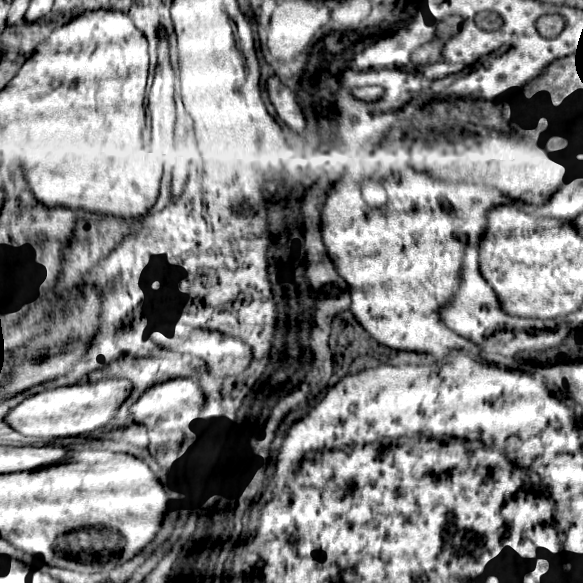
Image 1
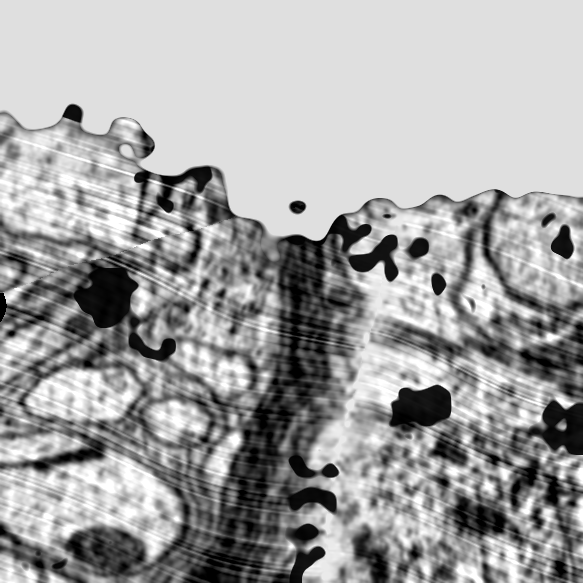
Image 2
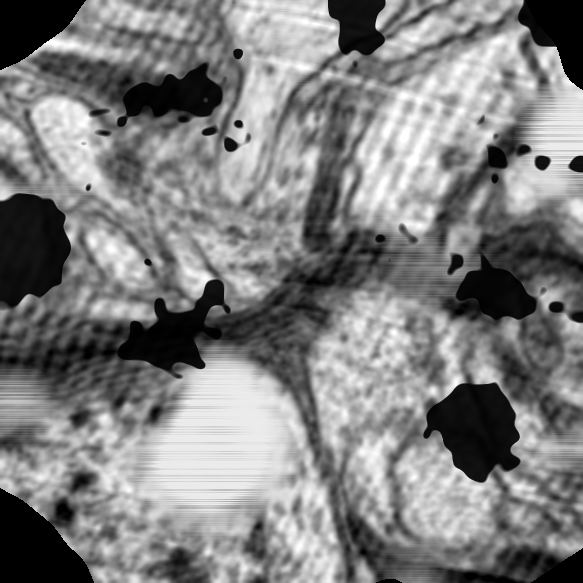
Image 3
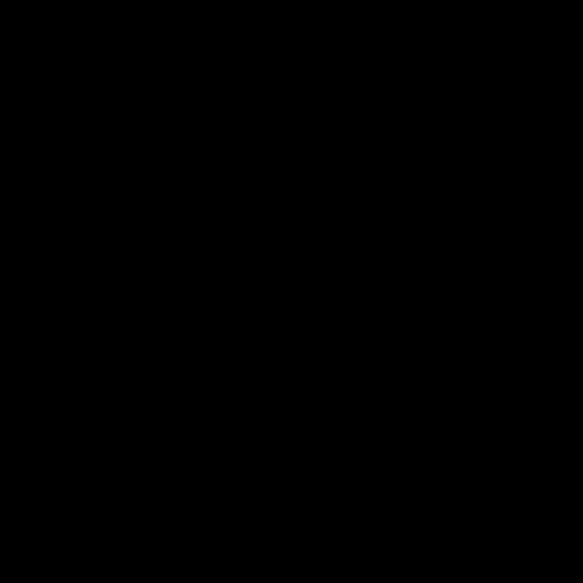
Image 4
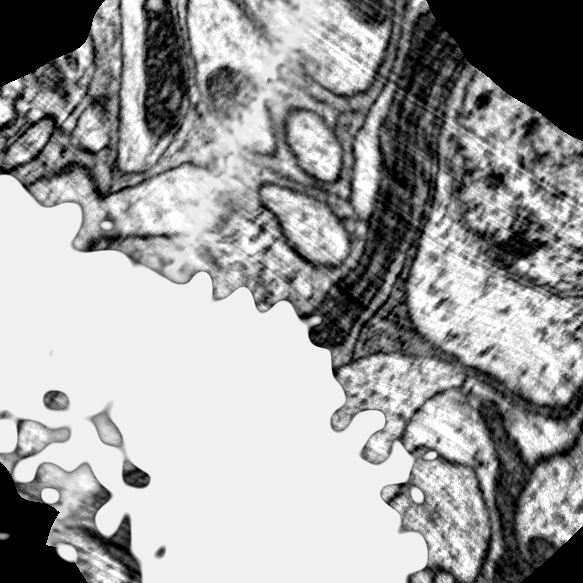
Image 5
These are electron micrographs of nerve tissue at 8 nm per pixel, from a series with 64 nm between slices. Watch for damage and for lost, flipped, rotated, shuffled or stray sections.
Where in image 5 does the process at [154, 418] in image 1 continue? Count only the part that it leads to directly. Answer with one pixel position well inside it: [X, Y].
[315, 145]

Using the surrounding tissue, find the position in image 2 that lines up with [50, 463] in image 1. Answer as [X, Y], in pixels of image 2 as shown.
[55, 452]

